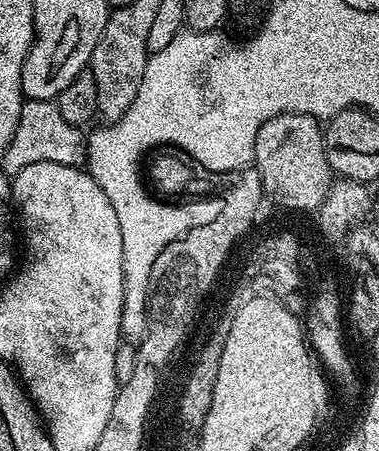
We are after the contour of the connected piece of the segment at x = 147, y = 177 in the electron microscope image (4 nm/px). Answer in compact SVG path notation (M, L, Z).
M155 139L155 143L147 143L143 151L139 151L139 159L135 159L135 183L139 183L139 191L143 191L143 199L147 203L155 203L155 207L171 207L176 211L179 207L216 207L223 208L223 195L207 195L203 187L195 187L195 174L205 177L227 177L232 174L228 167L210 167L203 163L191 147L183 147L183 143L175 143L175 139Z

